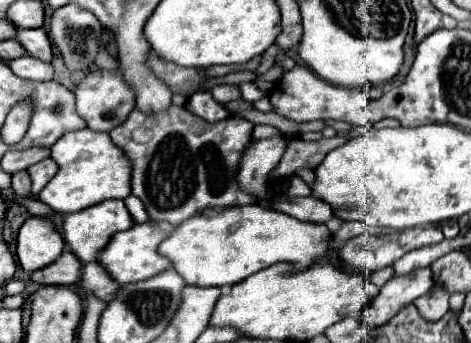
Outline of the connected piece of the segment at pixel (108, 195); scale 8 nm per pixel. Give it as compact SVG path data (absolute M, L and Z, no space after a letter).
M80 129L66 133L52 145L52 157L58 163L58 173L40 191L40 201L52 211L74 213L106 199L126 199L130 195L132 169L122 149L118 149L108 133Z

